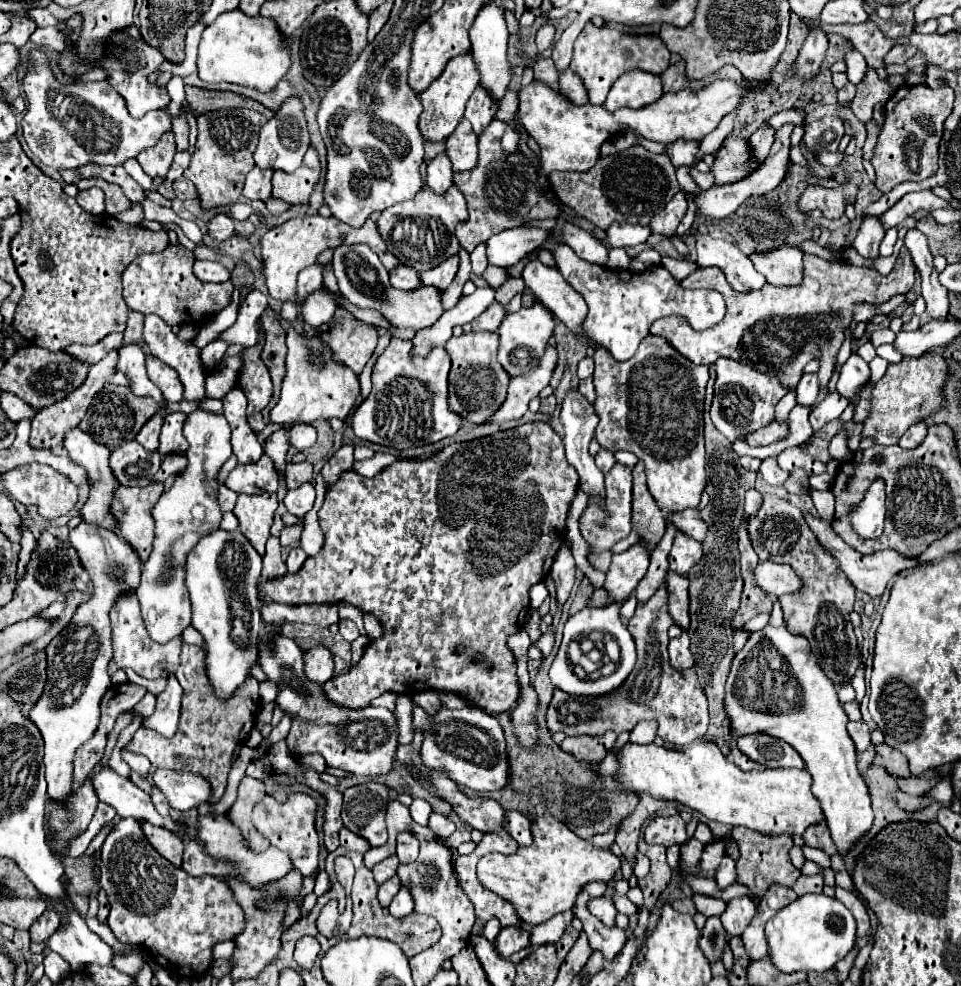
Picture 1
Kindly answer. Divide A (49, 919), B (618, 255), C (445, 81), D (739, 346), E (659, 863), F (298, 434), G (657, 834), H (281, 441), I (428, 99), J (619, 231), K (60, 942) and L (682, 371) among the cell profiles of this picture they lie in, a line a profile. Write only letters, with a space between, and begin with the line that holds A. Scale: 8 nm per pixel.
A
B
C I
D
E
F
G
H
J
K
L

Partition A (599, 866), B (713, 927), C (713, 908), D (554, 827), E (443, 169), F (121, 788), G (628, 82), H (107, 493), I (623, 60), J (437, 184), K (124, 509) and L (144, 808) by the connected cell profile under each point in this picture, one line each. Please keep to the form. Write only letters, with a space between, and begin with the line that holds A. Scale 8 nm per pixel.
A D
B
C
E J
F L
G
H
I
K

